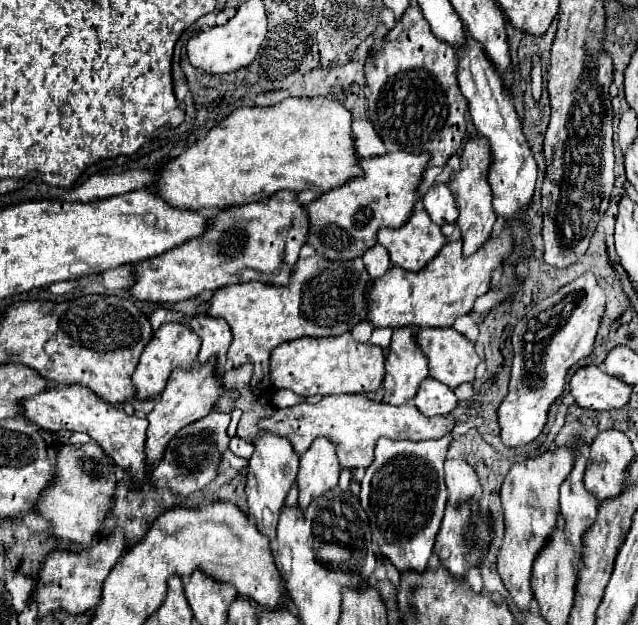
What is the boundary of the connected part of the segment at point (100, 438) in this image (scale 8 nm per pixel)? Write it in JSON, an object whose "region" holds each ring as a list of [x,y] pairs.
{"region":[[[58,385],[50,387],[22,403],[24,417],[46,431],[84,431],[88,433],[114,461],[118,467],[128,469],[136,483],[150,481],[150,469],[146,465],[144,435],[148,421],[136,415],[126,415],[120,407],[108,405],[92,389],[82,385]]]}

